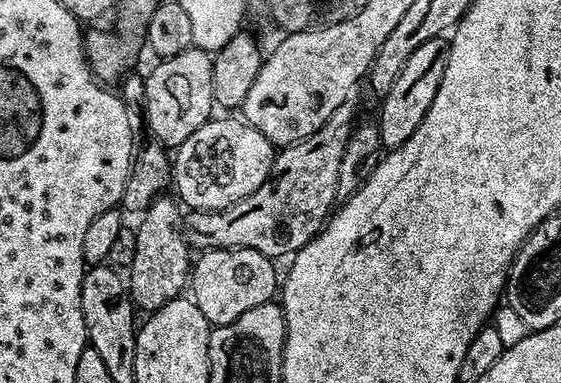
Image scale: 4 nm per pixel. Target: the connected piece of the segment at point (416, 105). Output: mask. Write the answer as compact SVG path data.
M441 35L429 38L422 46L413 50L411 56L404 61L403 68L400 70L390 92L387 92L381 101L383 102L382 113L376 117L376 123L382 135L383 149L399 148L404 142L408 142L408 138L412 138L412 134L416 134L416 126L420 126L424 122L424 116L428 114L428 106L432 106L432 102L436 98L436 90L440 90L440 82L444 78L449 53L450 41L445 35Z

